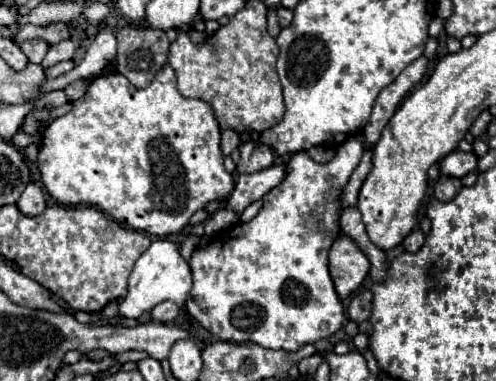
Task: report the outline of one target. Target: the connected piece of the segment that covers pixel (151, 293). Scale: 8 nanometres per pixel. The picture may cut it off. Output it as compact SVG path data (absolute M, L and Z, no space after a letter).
M155 240L149 246L149 250L135 262L135 268L133 268L133 272L129 276L127 296L119 304L119 314L123 318L137 318L143 312L151 310L153 306L157 306L159 302L171 300L171 302L175 302L181 308L181 314L185 318L189 318L187 312L185 312L185 300L187 300L187 294L189 294L191 286L193 286L191 272L189 272L187 262L179 254L179 248L173 242Z

